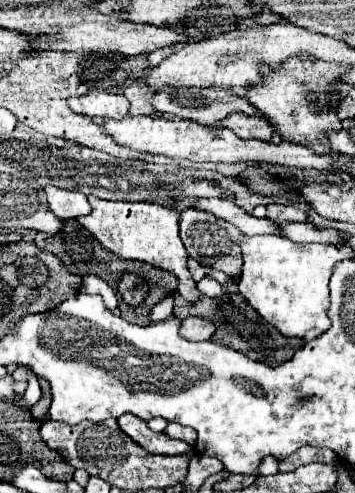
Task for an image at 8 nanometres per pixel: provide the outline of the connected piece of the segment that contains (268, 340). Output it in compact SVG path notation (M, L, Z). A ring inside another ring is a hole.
M179 292L173 294L175 306L173 306L173 316L177 318L187 318L187 316L199 316L199 318L207 318L211 320L217 330L211 336L211 342L233 348L237 352L243 352L247 358L257 360L257 362L265 362L269 366L277 366L279 362L285 362L287 358L291 358L291 354L303 346L303 342L299 338L287 338L281 336L269 322L265 322L249 304L241 294L221 294L215 298L207 298L201 296L197 302L187 302Z

